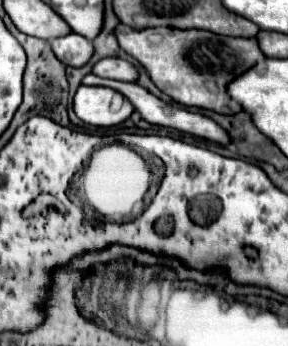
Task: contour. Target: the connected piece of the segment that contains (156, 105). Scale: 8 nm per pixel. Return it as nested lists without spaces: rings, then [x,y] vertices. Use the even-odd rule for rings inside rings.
[[[87,74],[83,80],[83,84],[87,86],[107,86],[107,88],[113,88],[117,92],[121,92],[127,100],[133,102],[133,108],[141,114],[141,118],[149,124],[155,124],[155,126],[165,126],[165,128],[175,128],[175,130],[181,130],[181,132],[187,132],[187,134],[193,134],[193,136],[199,136],[199,138],[205,138],[205,140],[211,140],[211,142],[219,142],[219,144],[229,144],[229,136],[227,132],[215,124],[211,118],[207,116],[201,116],[201,114],[195,114],[195,112],[189,112],[189,110],[183,110],[183,108],[175,108],[163,100],[159,100],[157,96],[149,94],[145,88],[141,88],[139,84],[135,82],[119,82],[119,80],[107,80],[107,78],[99,78],[95,74]]]

